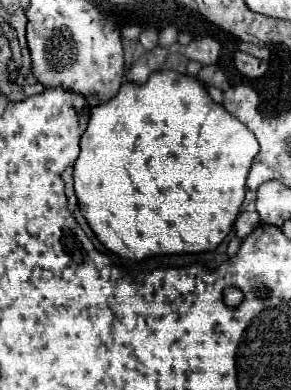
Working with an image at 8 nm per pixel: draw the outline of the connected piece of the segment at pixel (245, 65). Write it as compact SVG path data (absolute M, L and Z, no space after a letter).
M237 52L235 54L235 68L247 78L261 78L267 72L267 62L259 60L255 56L249 56L245 52Z

